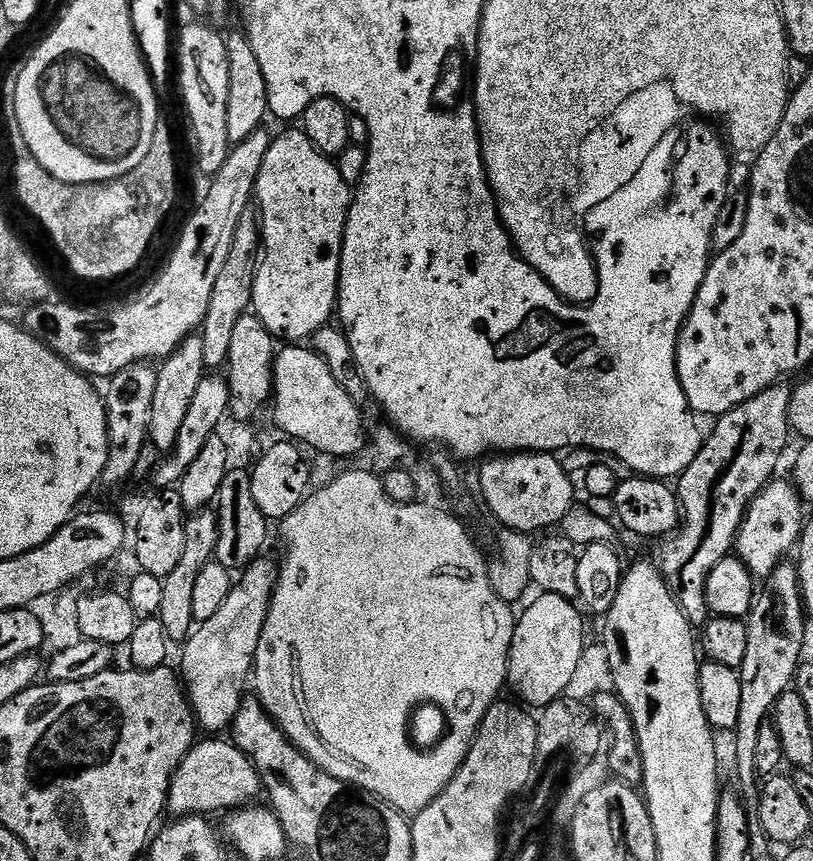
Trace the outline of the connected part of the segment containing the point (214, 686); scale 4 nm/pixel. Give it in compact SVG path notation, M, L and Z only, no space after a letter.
M257 558L239 573L230 590L230 598L205 624L199 625L183 645L184 657L180 660L184 691L192 705L192 715L205 733L220 734L231 729L240 704L246 699L244 679L251 677L256 663L258 638L270 610L276 589L277 561Z

